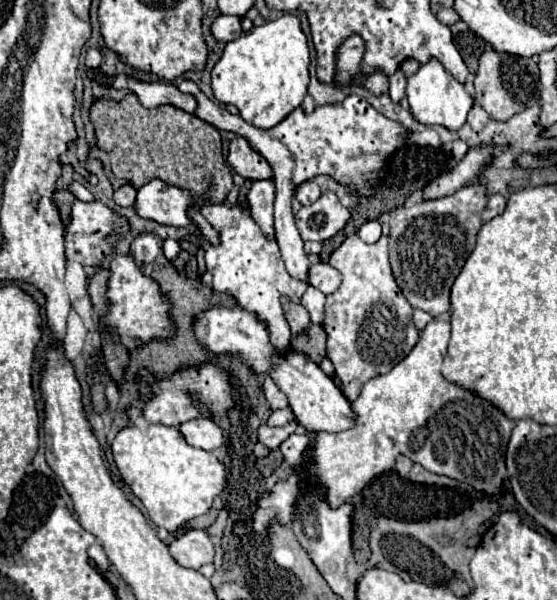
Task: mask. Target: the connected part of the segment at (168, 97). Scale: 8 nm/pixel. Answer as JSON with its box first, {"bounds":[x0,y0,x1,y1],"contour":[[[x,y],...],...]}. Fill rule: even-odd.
{"bounds":[115,75,195,113],"contour":[[[117,75],[115,83],[117,89],[129,89],[139,97],[139,103],[143,107],[159,107],[159,105],[175,105],[187,113],[195,113],[195,99],[187,97],[185,93],[181,93],[175,85],[165,83],[165,81],[155,81],[155,83],[147,83],[147,81],[139,81],[133,79],[131,75]]]}

